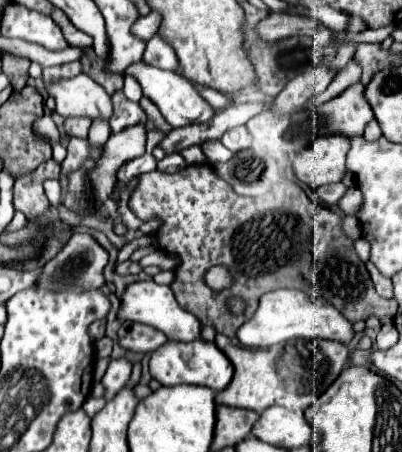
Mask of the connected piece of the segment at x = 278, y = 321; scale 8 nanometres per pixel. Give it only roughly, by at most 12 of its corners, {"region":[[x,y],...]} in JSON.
{"region":[[304,290],[264,294],[236,336],[248,348],[294,338],[350,344],[354,326]]}

